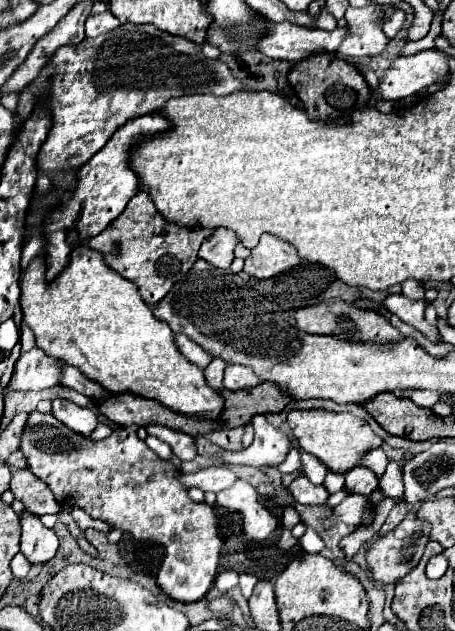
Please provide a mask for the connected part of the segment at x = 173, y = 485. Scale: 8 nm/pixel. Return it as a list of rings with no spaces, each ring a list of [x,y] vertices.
[[[34,410],[28,416],[20,450],[28,460],[30,472],[48,484],[60,506],[80,506],[92,518],[108,522],[112,528],[132,534],[136,542],[160,544],[164,548],[164,562],[160,566],[156,582],[166,596],[178,602],[198,602],[206,596],[218,572],[222,546],[214,508],[206,502],[194,502],[188,496],[188,488],[180,482],[180,468],[170,460],[158,458],[136,436],[136,428],[116,428],[108,438],[92,440],[88,436],[78,436],[78,432],[70,432],[70,428],[66,428],[52,414]]]

